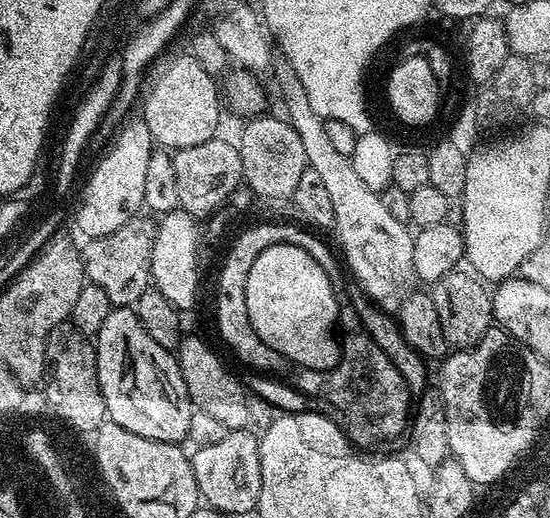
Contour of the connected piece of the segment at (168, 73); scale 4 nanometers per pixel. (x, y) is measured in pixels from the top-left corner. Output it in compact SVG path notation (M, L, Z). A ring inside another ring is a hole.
M167 53L151 63L141 95L141 118L149 125L152 140L160 148L180 151L216 138L221 122L221 91L215 88L215 83L213 76L201 69L190 53Z

